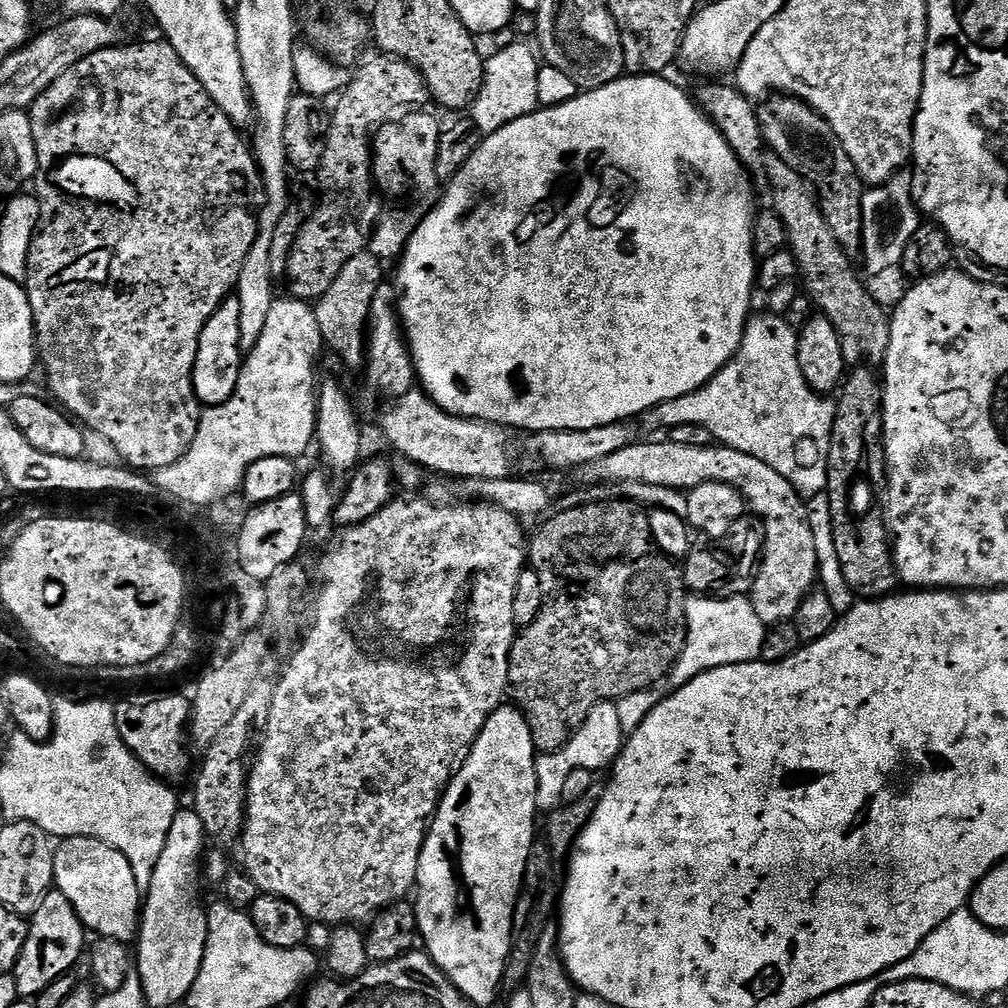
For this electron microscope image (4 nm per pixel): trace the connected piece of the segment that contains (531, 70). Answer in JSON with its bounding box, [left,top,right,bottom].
[470,44,542,136]

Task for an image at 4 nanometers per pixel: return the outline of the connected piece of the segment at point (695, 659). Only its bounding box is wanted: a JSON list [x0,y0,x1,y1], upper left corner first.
[615,595,766,734]

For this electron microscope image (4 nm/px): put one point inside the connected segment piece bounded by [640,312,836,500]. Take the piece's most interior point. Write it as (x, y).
(759, 403)

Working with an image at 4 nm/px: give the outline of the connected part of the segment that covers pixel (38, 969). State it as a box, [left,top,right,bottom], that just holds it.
[14,890,86,998]

